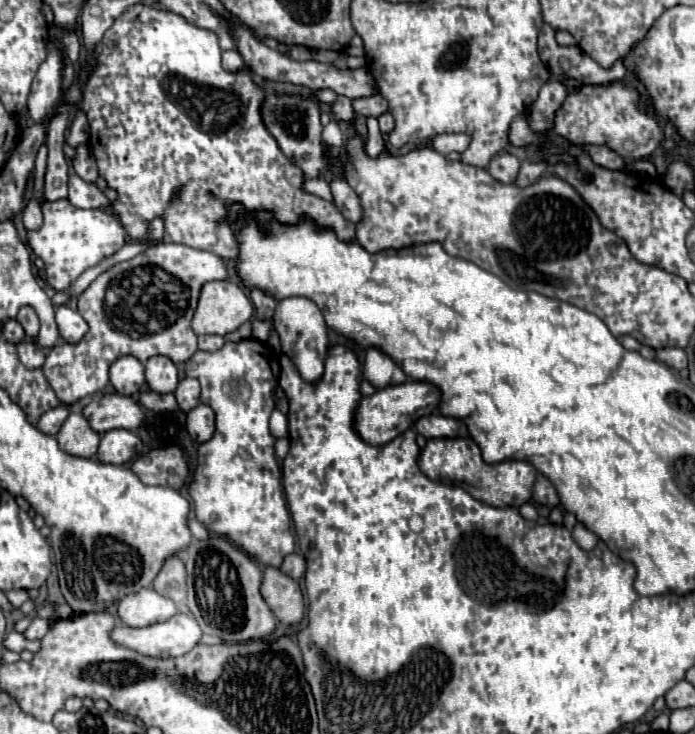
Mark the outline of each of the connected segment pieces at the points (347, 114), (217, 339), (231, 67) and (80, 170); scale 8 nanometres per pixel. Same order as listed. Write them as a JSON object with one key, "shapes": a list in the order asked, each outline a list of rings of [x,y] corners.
{"shapes":[[[[337,96],[335,104],[333,104],[333,112],[339,120],[353,122],[353,106],[351,106],[351,100],[347,96]]],[[[199,336],[199,348],[201,350],[219,350],[225,344],[221,336]]],[[[227,50],[223,52],[223,68],[227,72],[241,72],[245,68],[245,62],[237,50]]],[[[81,144],[79,148],[77,148],[77,158],[73,160],[73,168],[75,168],[75,172],[87,182],[87,184],[95,184],[95,180],[97,180],[97,164],[95,164],[95,160],[93,160],[93,154],[91,154],[91,150],[85,146],[85,144]]]]}

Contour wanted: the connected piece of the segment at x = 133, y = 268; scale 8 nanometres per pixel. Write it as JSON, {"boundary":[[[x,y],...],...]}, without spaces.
{"boundary":[[[167,242],[151,244],[145,252],[137,254],[135,258],[119,262],[99,274],[95,282],[77,300],[77,312],[89,324],[89,332],[75,344],[53,346],[43,364],[45,378],[61,400],[61,406],[71,406],[95,392],[101,392],[109,384],[109,366],[121,356],[133,354],[143,364],[157,354],[171,358],[175,364],[189,360],[197,352],[197,336],[191,328],[191,318],[197,308],[201,286],[211,280],[225,280],[225,276],[225,264],[219,256],[183,244]]]}

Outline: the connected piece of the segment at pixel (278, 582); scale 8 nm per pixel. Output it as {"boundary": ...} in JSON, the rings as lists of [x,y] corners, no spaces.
{"boundary":[[[267,566],[263,572],[261,594],[271,612],[283,624],[299,624],[305,616],[305,604],[299,584],[281,570]]]}

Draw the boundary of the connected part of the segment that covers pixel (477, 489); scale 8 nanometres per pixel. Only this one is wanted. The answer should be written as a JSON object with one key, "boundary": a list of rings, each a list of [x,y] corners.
{"boundary":[[[470,437],[427,440],[426,446],[421,449],[418,464],[421,472],[428,478],[441,484],[459,486],[473,498],[497,508],[507,508],[507,506],[519,508],[521,504],[529,502],[537,478],[537,470],[529,462],[519,462],[519,460],[511,462],[507,460],[501,464],[483,462],[479,446]]]}

